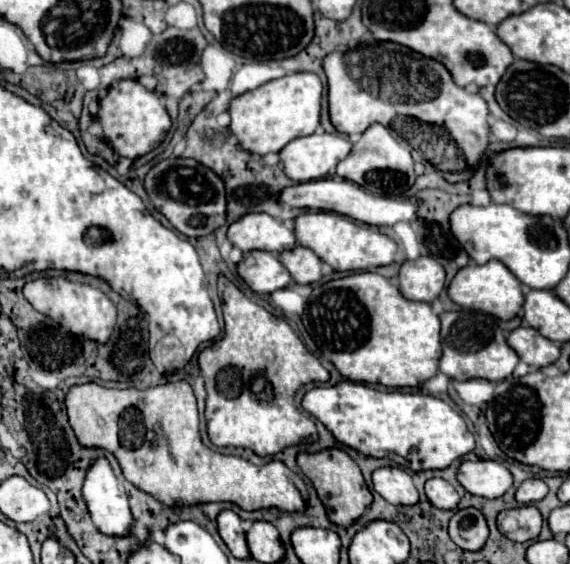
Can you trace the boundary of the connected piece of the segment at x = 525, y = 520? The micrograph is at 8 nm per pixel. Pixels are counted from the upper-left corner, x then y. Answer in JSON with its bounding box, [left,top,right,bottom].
[498,505,542,541]

